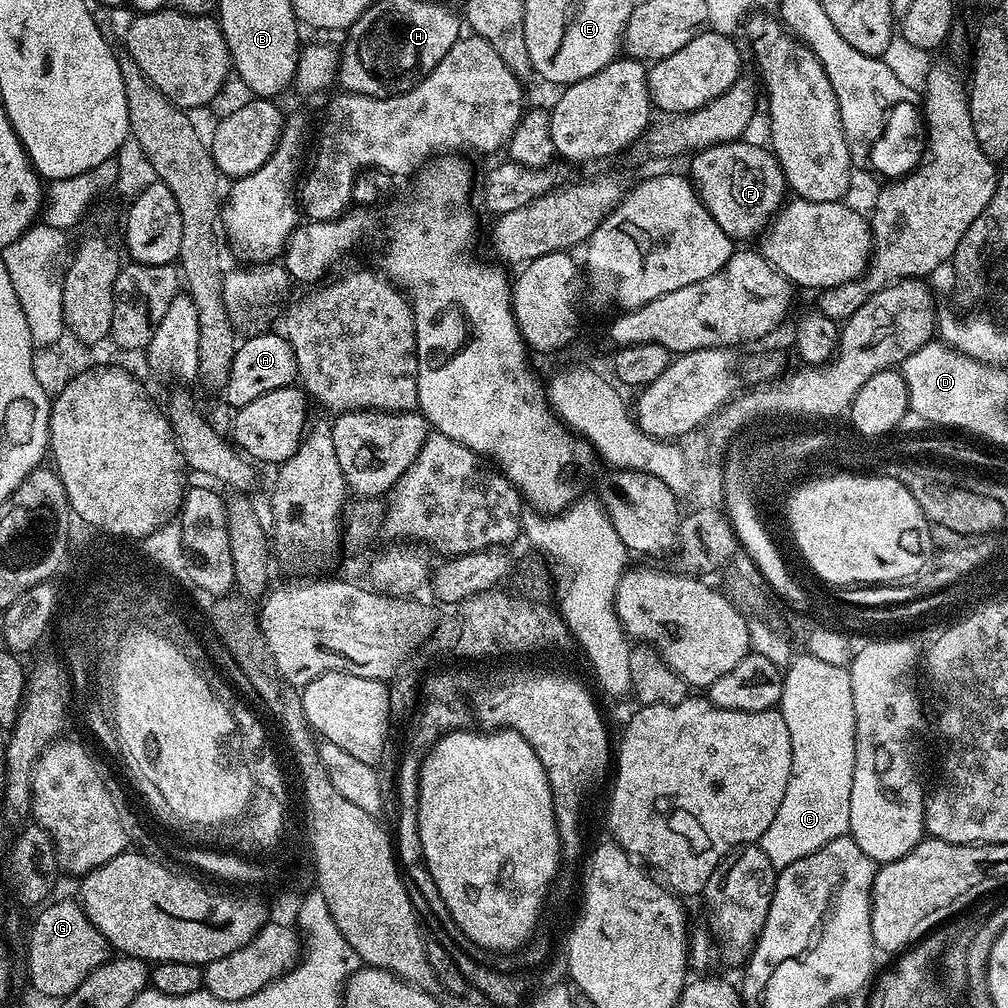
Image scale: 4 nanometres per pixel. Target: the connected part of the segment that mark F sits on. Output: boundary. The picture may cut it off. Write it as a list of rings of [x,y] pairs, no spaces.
[[[744,138],[725,140],[723,144],[704,148],[691,157],[692,186],[706,210],[710,210],[710,218],[722,226],[733,242],[759,237],[786,200],[784,171],[775,155],[767,147],[759,148],[746,141]]]

